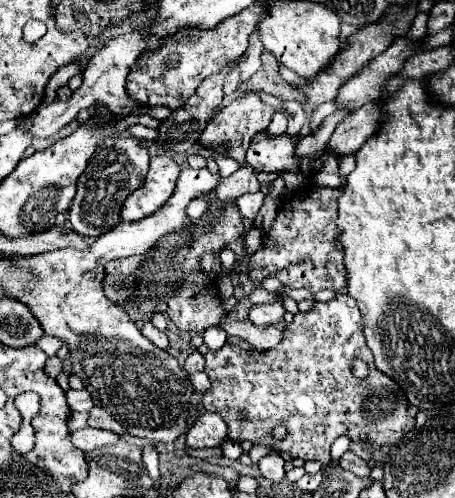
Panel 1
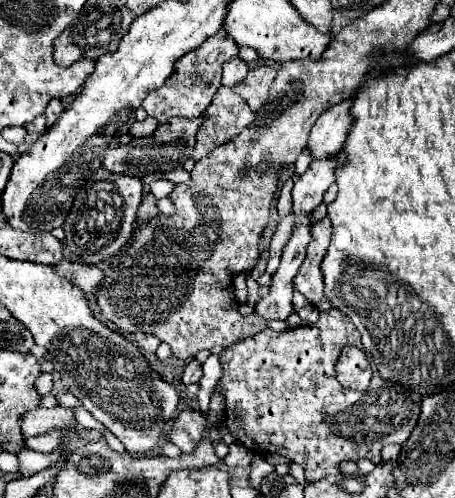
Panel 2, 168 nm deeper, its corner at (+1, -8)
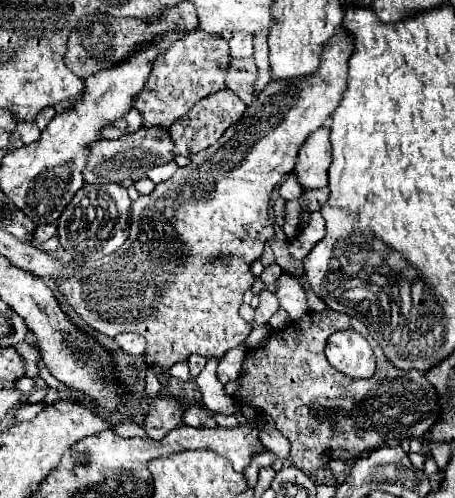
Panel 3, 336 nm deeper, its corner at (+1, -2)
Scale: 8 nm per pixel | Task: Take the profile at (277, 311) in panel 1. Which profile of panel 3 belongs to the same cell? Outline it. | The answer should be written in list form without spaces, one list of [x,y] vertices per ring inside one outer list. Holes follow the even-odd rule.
[[[287,272],[283,276],[279,276],[275,296],[277,296],[281,308],[285,308],[289,312],[291,320],[301,320],[305,316],[307,300],[305,300],[305,292],[297,278],[289,276]]]

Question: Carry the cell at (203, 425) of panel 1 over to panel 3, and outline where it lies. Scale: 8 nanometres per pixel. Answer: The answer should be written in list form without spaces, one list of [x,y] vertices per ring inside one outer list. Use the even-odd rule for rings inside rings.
[[[157,396],[149,406],[149,412],[145,416],[143,428],[145,428],[147,436],[159,440],[169,430],[181,426],[181,416],[183,416],[183,410],[179,408],[179,404],[173,398]]]

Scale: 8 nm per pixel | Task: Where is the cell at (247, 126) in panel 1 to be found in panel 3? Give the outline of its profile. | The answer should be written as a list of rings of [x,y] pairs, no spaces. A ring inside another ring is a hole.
[[[219,90],[217,94],[211,94],[211,96],[203,98],[183,118],[177,118],[173,122],[173,126],[169,128],[169,136],[175,144],[173,154],[175,156],[179,156],[179,154],[181,156],[191,156],[191,154],[197,154],[205,148],[209,148],[211,144],[215,144],[221,138],[221,134],[229,126],[239,122],[243,112],[245,112],[245,104],[235,94],[231,94],[231,90]]]

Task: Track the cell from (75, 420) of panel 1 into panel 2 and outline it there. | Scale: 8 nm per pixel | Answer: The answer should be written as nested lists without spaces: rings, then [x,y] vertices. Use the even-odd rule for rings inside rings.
[[[64,446],[58,447],[54,452],[44,454],[38,451],[33,451],[28,448],[23,448],[17,455],[19,468],[15,474],[15,478],[31,476],[48,466],[52,463],[57,462],[61,458],[61,453]]]

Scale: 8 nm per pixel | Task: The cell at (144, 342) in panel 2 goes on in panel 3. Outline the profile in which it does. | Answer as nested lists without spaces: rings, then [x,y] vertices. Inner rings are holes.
[[[117,334],[115,342],[125,354],[131,354],[131,356],[141,356],[147,346],[145,338],[139,334]]]

